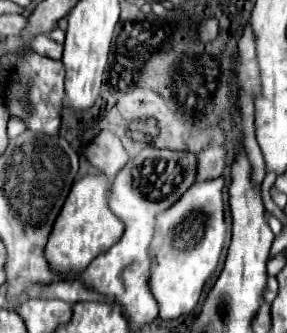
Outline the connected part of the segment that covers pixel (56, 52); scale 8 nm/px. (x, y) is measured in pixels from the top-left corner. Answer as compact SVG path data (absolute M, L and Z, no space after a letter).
M38 35L32 41L28 39L28 43L30 43L30 49L36 51L36 53L40 53L40 55L46 55L50 59L60 59L62 57L62 45L56 43L56 41L52 41L46 35Z

